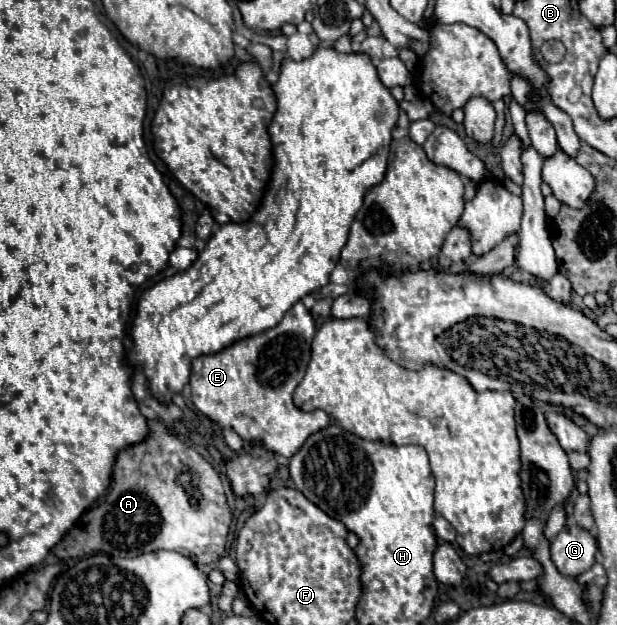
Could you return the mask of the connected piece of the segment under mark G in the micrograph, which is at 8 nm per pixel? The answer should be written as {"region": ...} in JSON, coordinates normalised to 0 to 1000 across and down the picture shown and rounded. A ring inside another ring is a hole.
{"region":[[[919,838],[893,867],[893,893],[912,922],[938,922],[964,902],[964,858],[935,838]]]}

